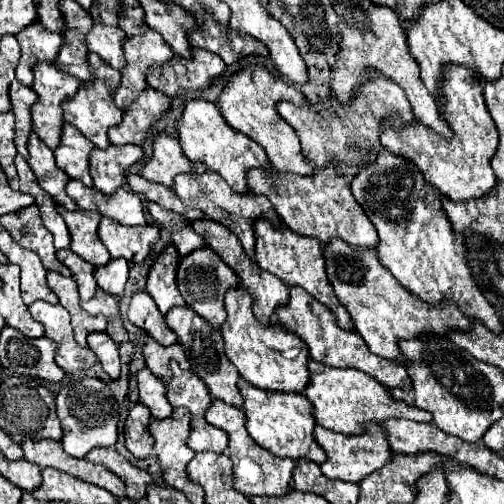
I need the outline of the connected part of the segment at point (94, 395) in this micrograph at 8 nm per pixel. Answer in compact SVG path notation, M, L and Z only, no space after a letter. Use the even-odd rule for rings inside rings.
M84 378L70 382L56 396L56 414L62 424L62 446L66 454L74 458L84 458L92 448L114 446L116 428L118 428L118 402L112 396L112 390L100 378Z

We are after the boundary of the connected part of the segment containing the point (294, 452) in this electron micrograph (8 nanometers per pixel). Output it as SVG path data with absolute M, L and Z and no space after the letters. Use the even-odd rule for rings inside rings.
M238 378L238 390L244 398L244 414L246 414L246 430L254 438L254 442L274 456L288 456L288 458L308 458L316 464L322 464L326 460L324 450L316 444L312 432L314 432L314 416L312 416L312 404L308 404L308 398L304 394L296 392L266 392L252 384L248 384L244 378Z

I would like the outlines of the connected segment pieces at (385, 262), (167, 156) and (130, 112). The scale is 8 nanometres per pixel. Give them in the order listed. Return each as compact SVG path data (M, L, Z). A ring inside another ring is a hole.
M382 148L372 164L360 168L350 188L378 232L376 254L380 264L408 292L432 304L450 298L468 318L480 320L494 332L502 328L498 310L486 300L482 288L472 278L464 244L458 244L458 234L452 230L448 216L444 216L440 190L424 182L414 162Z
M160 132L152 140L152 158L140 168L140 176L172 188L172 180L178 172L192 172L192 162L184 156L178 140L166 132Z
M144 88L140 96L124 110L124 118L118 126L108 130L108 140L116 146L120 144L142 144L154 120L160 118L170 106L170 98L154 88Z

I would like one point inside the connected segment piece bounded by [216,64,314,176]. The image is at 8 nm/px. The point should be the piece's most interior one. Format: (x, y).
(247, 100)

